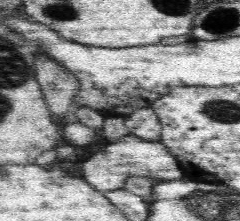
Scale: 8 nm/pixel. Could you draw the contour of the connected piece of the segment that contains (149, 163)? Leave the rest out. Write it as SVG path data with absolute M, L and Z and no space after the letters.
M128 135L113 144L109 144L103 152L91 156L83 162L83 178L91 182L97 190L119 190L123 188L129 176L153 176L153 178L183 178L183 172L175 158L167 152L167 148L159 142L145 142L134 135Z

